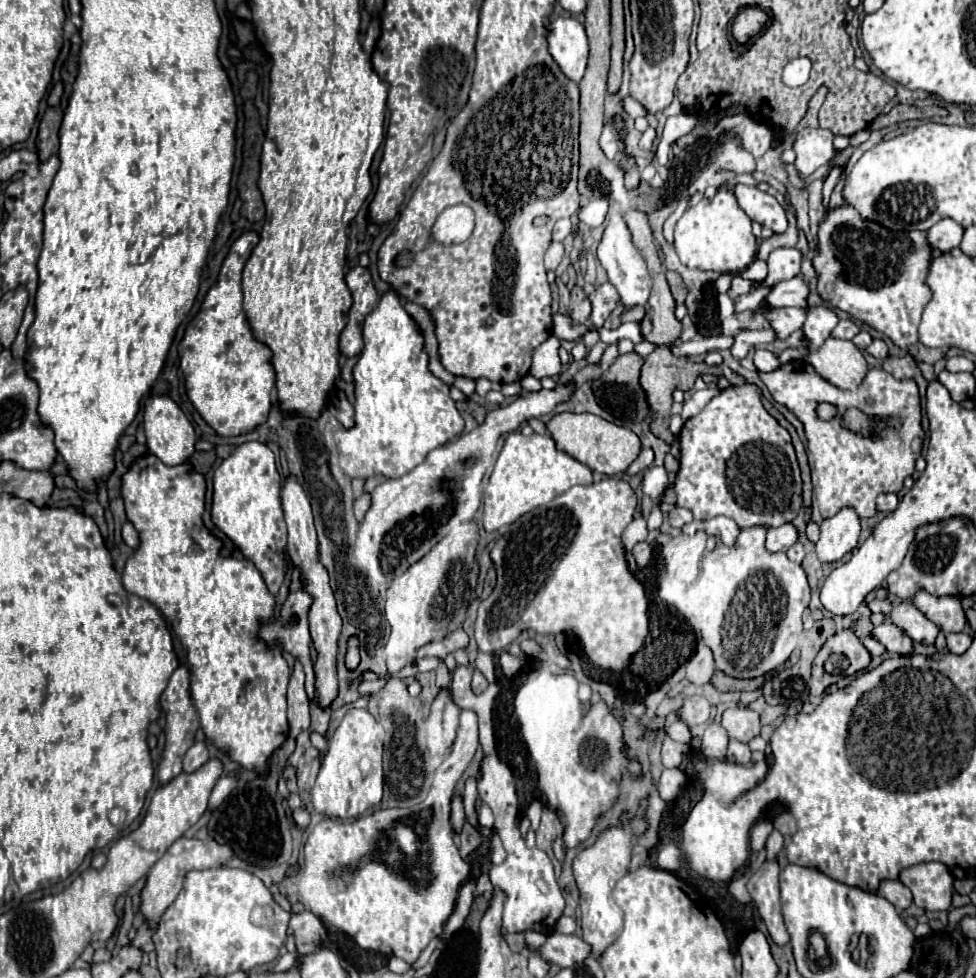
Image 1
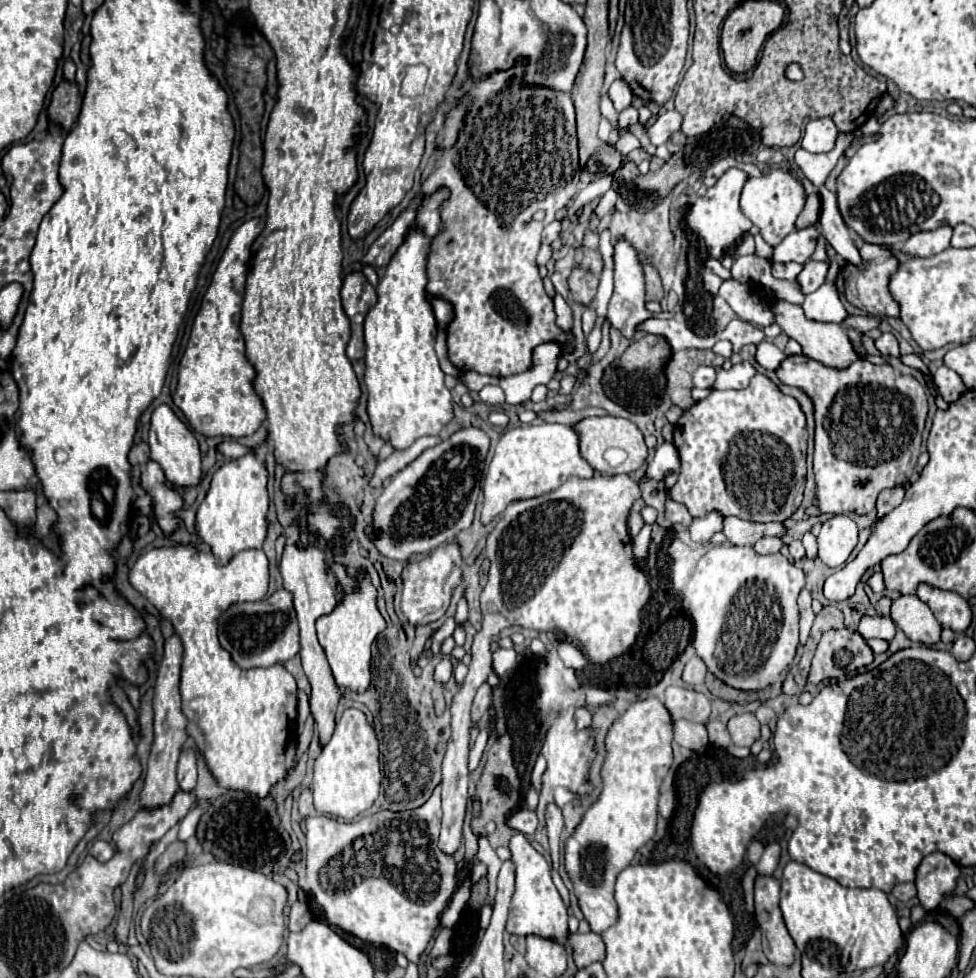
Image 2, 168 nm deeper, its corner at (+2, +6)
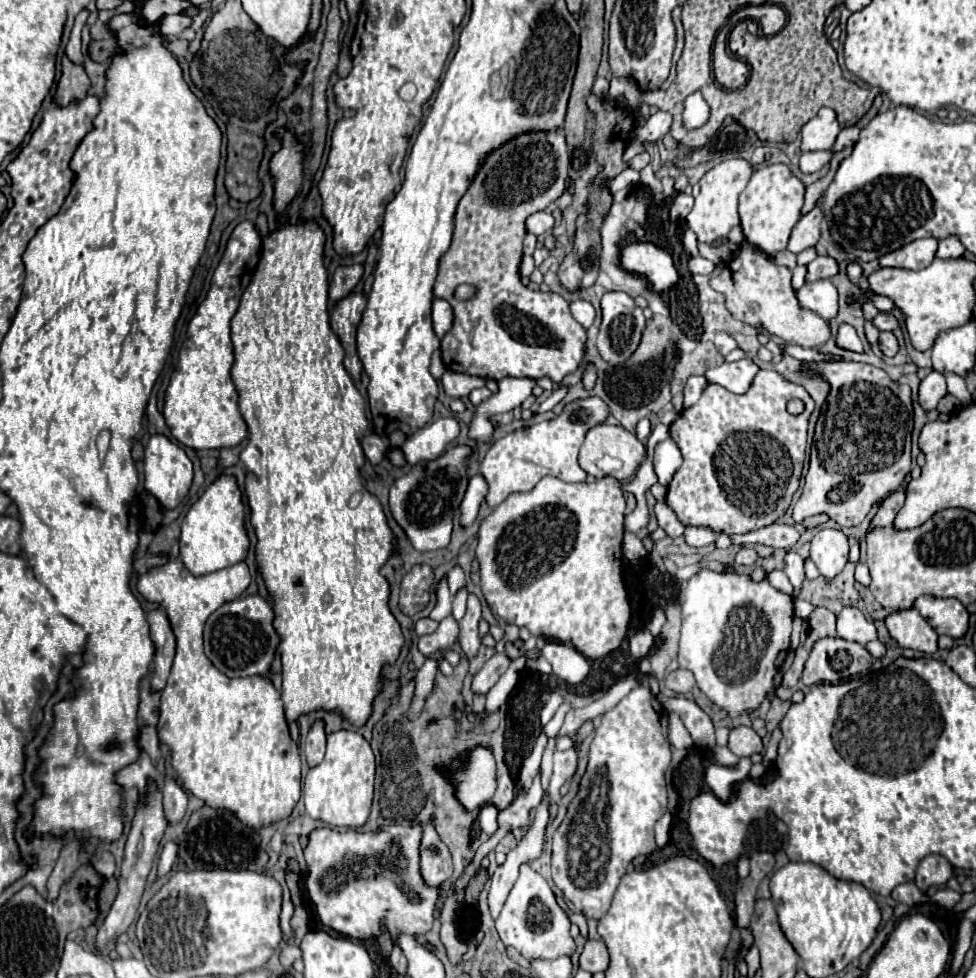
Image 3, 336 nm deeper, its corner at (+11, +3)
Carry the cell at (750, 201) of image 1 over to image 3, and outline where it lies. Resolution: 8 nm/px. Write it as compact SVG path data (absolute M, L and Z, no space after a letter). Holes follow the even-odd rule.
M765 164L753 172L747 188L739 196L739 216L745 238L763 252L773 254L785 250L793 226L801 218L805 186L785 164Z

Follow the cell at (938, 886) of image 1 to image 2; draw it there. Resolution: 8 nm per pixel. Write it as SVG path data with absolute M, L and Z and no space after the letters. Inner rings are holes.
M944 853L926 855L916 869L916 881L914 881L920 905L926 911L936 909L942 897L954 891L958 875L960 875L958 865L954 865L954 861Z

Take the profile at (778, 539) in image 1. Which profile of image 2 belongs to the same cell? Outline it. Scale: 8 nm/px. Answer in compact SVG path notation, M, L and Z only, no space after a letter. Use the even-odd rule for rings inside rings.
M764 537L764 539L760 539L756 545L754 545L754 549L756 549L756 553L762 553L762 555L768 555L768 553L778 553L780 549L782 549L782 537Z

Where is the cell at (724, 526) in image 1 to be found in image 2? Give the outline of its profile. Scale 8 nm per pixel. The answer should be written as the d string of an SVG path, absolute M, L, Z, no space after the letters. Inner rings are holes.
M724 517L722 533L732 545L754 545L766 535L784 535L782 523L754 523L738 517Z

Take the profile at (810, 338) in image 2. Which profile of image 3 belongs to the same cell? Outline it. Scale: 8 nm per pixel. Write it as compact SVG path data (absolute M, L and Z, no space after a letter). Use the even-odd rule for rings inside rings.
M747 240L739 244L735 256L729 262L721 264L721 274L713 276L709 286L725 296L725 308L735 320L755 328L765 328L769 334L779 336L791 344L817 348L831 336L827 322L819 314L799 306L797 294L791 286L791 270L773 264L771 258L767 258Z

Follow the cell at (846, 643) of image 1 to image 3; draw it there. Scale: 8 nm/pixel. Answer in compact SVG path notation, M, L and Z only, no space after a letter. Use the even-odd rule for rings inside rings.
M821 638L803 670L803 684L811 686L815 682L843 682L853 674L869 670L873 656L865 646L857 642L847 642L841 638Z

